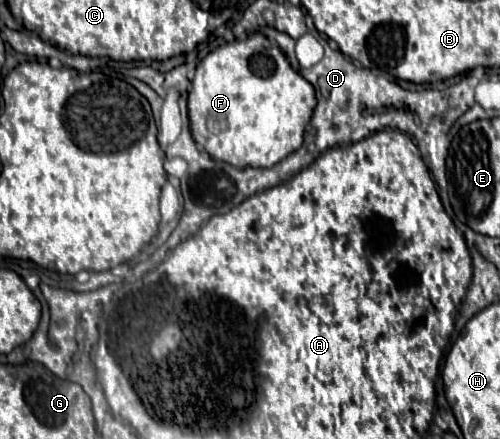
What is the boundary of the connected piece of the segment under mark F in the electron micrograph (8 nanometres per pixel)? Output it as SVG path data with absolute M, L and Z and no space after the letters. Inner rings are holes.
M252 33L244 41L232 41L210 51L200 61L188 93L188 119L194 141L212 159L226 161L238 169L248 165L272 167L302 145L304 127L312 117L314 105L314 87L290 67L280 47L268 41L264 35Z

